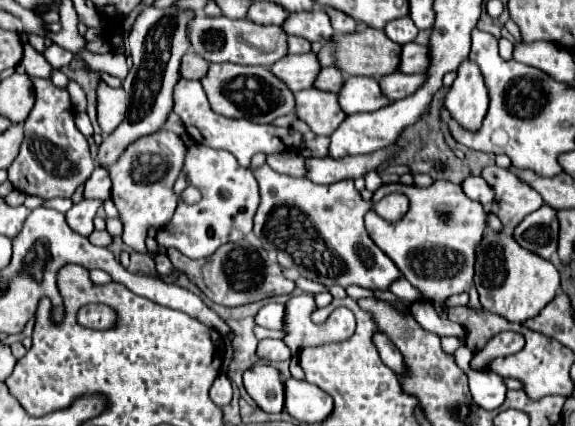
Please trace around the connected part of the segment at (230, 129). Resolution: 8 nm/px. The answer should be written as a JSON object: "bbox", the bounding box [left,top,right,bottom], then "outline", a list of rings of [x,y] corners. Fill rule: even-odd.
{"bbox":[173,79,303,167],"outline":[[[189,79],[179,81],[175,85],[173,99],[175,99],[173,111],[181,117],[185,131],[193,141],[207,145],[207,147],[213,147],[213,149],[225,149],[225,151],[233,153],[237,157],[239,165],[243,165],[243,167],[249,167],[251,157],[255,153],[262,152],[269,155],[285,153],[285,151],[291,151],[291,149],[295,149],[295,151],[301,149],[303,133],[299,133],[295,129],[289,129],[291,137],[287,137],[287,129],[283,129],[283,127],[271,127],[271,125],[253,123],[253,121],[247,121],[247,119],[229,119],[229,117],[213,113],[199,81],[189,81]]]}

